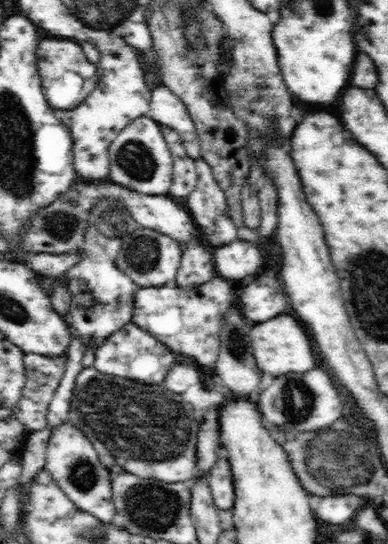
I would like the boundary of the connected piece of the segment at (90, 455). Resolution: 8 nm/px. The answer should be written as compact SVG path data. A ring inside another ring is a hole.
M68 420L57 425L50 433L44 469L80 512L89 513L109 525L113 524L116 513L111 486L113 474L100 462L92 442Z

